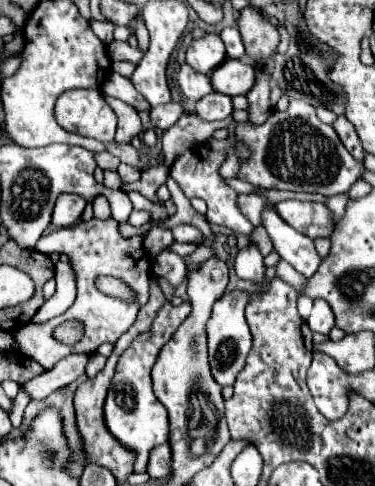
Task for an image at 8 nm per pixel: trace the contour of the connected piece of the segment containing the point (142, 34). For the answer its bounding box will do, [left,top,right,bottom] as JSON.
[134,16,148,52]

